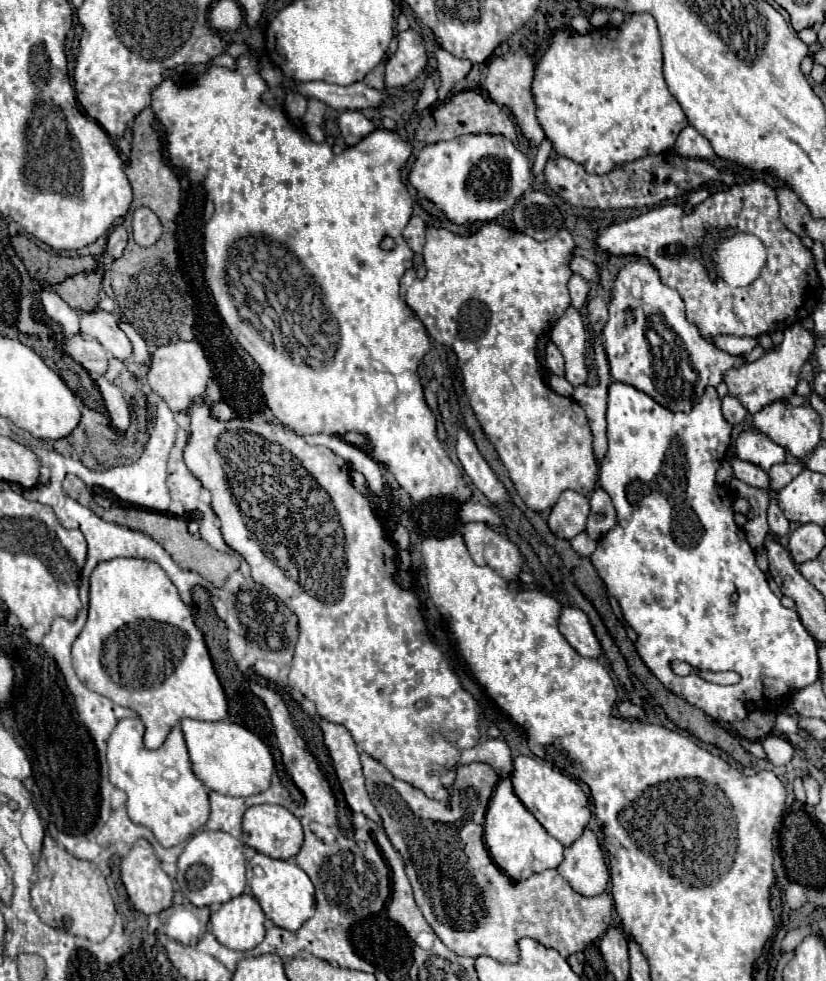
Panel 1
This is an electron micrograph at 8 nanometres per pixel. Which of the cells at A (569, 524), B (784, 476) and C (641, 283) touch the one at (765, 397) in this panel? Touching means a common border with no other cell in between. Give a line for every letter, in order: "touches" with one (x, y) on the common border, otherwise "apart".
A: apart
B: apart
C: touches (731, 367)

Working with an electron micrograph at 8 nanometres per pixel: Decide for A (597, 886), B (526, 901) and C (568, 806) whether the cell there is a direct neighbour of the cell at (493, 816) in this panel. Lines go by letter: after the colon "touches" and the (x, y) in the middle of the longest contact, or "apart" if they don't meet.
A: touches (563, 858)
B: touches (487, 849)
C: touches (533, 815)

